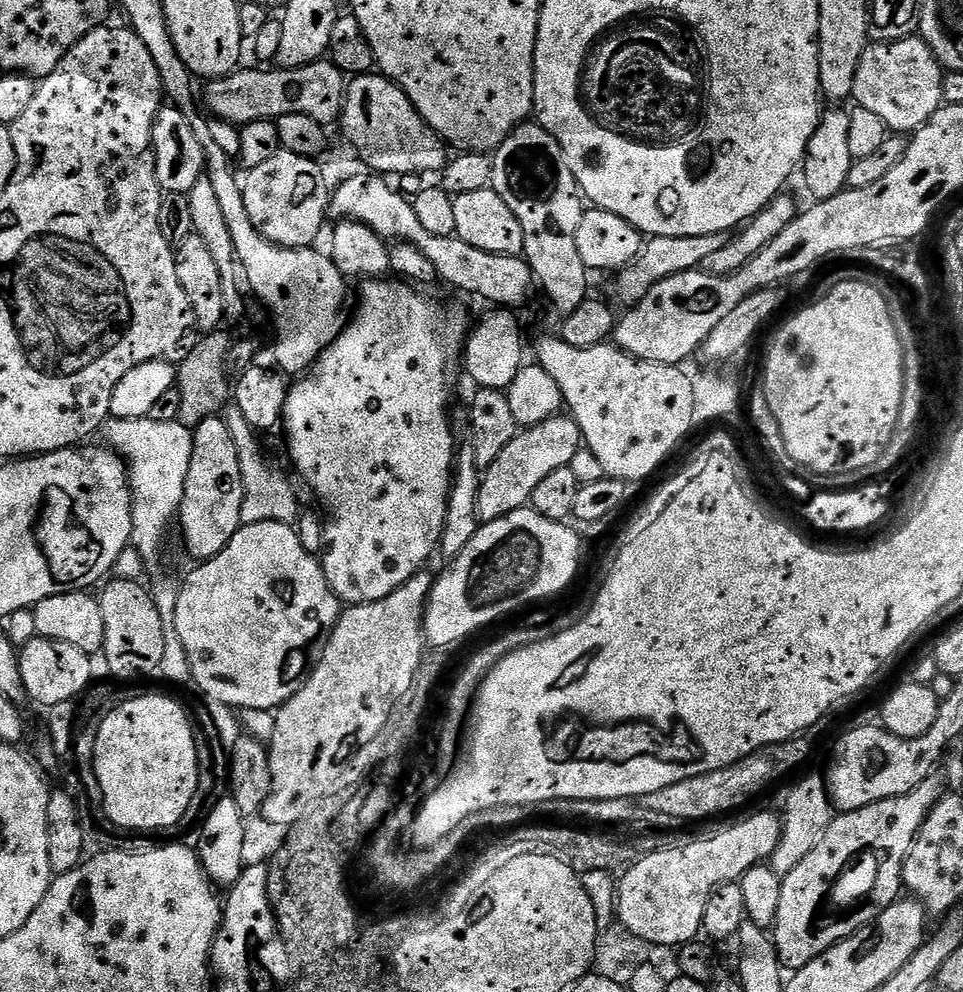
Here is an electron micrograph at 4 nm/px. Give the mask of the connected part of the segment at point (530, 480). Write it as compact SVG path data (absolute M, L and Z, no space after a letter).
M568 414L551 416L538 426L517 431L510 446L506 446L506 450L502 450L502 454L498 454L498 458L494 458L494 462L483 473L478 509L481 521L497 520L525 507L531 501L538 482L554 474L554 470L567 468L581 447L580 428Z

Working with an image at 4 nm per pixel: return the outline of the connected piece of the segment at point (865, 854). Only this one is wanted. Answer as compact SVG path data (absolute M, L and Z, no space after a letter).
M934 774L910 790L910 794L886 798L882 802L862 806L862 810L842 812L833 819L828 829L820 835L814 850L810 850L810 854L806 854L806 858L802 858L802 862L798 862L798 866L794 866L794 870L790 870L790 874L780 881L782 898L778 901L774 939L785 969L795 970L806 966L847 936L853 936L858 929L871 924L878 914L882 914L882 910L896 903L902 892L904 863L912 844L924 825L924 819L945 792L939 775Z

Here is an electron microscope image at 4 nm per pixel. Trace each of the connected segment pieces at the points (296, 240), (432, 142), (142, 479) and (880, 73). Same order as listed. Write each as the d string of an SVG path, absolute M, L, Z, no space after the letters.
M281 150L247 175L242 180L245 208L258 234L278 247L315 245L324 219L330 216L330 190L322 180L319 163L311 156Z
M383 74L358 76L347 85L344 98L344 111L342 113L343 124L344 132L348 135L349 141L347 143L354 149L355 155L373 173L387 174L389 177L393 176L392 178L399 178L406 174L414 174L415 172L421 174L429 174L428 172L438 174L448 165L450 152L446 147L445 141L441 140L425 124L424 119L418 114L416 107L410 102L408 95L393 80L389 80Z
M109 419L102 429L107 447L117 452L128 465L128 478L132 482L132 538L131 547L142 554L145 573L149 577L164 572L164 543L168 540L168 527L177 519L180 503L186 490L186 474L190 474L193 429L179 419L156 422L150 419Z
M919 35L879 43L869 43L862 54L852 96L859 107L878 114L893 133L915 133L944 104L945 69Z

